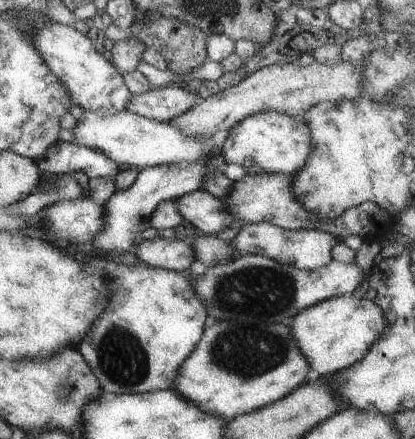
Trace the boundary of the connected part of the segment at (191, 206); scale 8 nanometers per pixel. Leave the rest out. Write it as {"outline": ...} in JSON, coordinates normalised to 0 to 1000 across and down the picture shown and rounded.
{"outline":[[[477,431],[417,456],[443,499],[455,501],[494,535],[520,538],[523,528],[549,519],[566,497],[552,485],[542,462],[528,451]]]}

